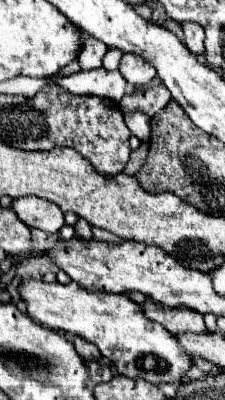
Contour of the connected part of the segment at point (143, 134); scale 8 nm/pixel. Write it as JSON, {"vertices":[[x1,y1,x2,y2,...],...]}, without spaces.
{"vertices":[[132,111,132,113,124,113,124,121,130,129,130,133,134,137,138,137,142,143,146,143,150,139,150,117,140,113,140,111]]}

